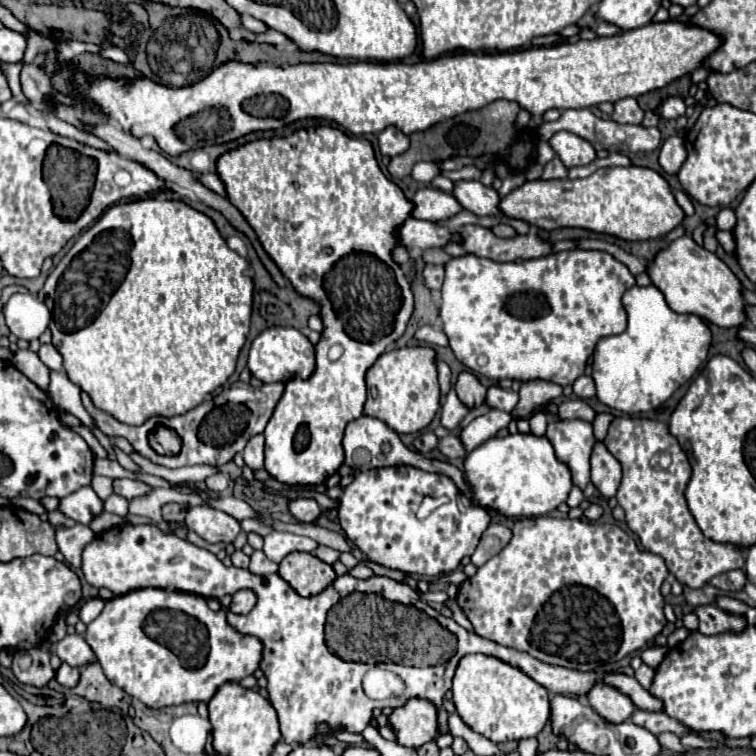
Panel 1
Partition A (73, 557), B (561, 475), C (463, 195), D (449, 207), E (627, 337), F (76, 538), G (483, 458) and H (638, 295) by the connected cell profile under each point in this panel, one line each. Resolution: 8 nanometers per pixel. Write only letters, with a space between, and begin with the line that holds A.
A F
B G
C
D
E H

